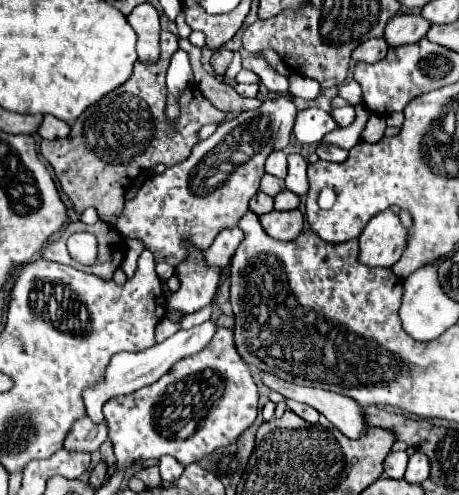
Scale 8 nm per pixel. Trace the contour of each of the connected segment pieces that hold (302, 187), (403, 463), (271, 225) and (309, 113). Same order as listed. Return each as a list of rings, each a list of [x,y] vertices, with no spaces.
[[[289,154],[289,174],[285,178],[287,190],[291,190],[297,196],[307,194],[309,182],[307,182],[307,160],[301,154]]]
[[[391,452],[385,458],[385,474],[389,478],[403,478],[407,468],[407,452]]]
[[[299,210],[269,212],[259,216],[265,232],[277,240],[295,240],[303,230],[303,214]]]
[[[307,108],[297,114],[295,138],[301,144],[319,144],[325,134],[335,130],[335,120],[321,108]]]

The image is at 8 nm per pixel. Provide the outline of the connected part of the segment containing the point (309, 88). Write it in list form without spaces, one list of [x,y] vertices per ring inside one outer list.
[[[293,72],[293,74],[289,74],[289,92],[291,92],[291,96],[299,96],[299,98],[317,98],[321,88],[315,80]]]

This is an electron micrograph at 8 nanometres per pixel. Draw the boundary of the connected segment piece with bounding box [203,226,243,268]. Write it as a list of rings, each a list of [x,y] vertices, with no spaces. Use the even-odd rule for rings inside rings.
[[[235,226],[235,228],[225,228],[217,234],[217,238],[213,240],[213,244],[203,250],[203,258],[205,264],[209,268],[225,268],[229,264],[231,254],[235,252],[235,246],[239,246],[239,242],[243,240],[243,232]]]

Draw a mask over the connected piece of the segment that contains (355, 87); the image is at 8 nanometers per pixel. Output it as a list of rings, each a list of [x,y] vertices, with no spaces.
[[[355,80],[345,84],[345,100],[349,104],[359,104],[361,102],[361,86]]]

